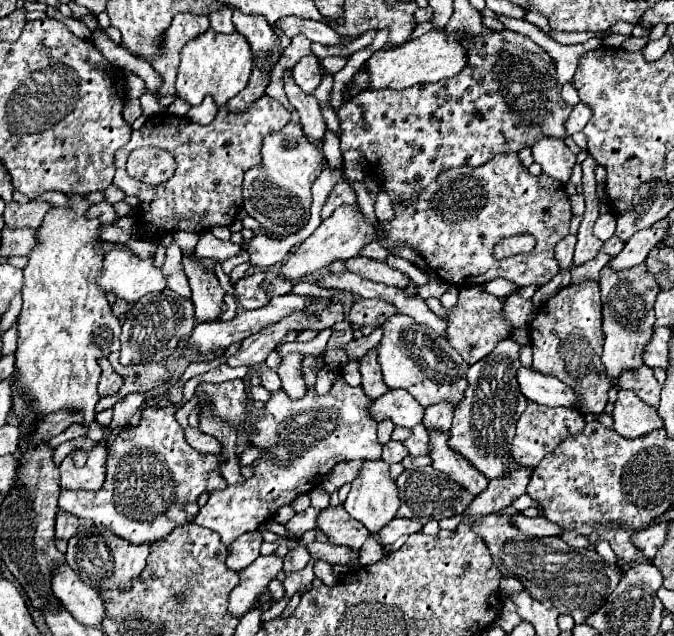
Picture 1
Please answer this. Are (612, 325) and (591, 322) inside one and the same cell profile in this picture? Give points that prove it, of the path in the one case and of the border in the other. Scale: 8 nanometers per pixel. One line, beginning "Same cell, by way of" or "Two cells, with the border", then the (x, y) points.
Two cells, with the border (598, 281), (602, 300), (602, 327), (604, 332), (601, 360), (604, 364), (604, 371), (607, 371), (608, 379), (611, 379), (612, 386)

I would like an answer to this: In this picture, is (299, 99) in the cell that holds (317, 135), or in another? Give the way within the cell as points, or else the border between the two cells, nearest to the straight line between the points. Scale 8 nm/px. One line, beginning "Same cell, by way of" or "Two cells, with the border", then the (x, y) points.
Same cell, by way of (304, 117)

